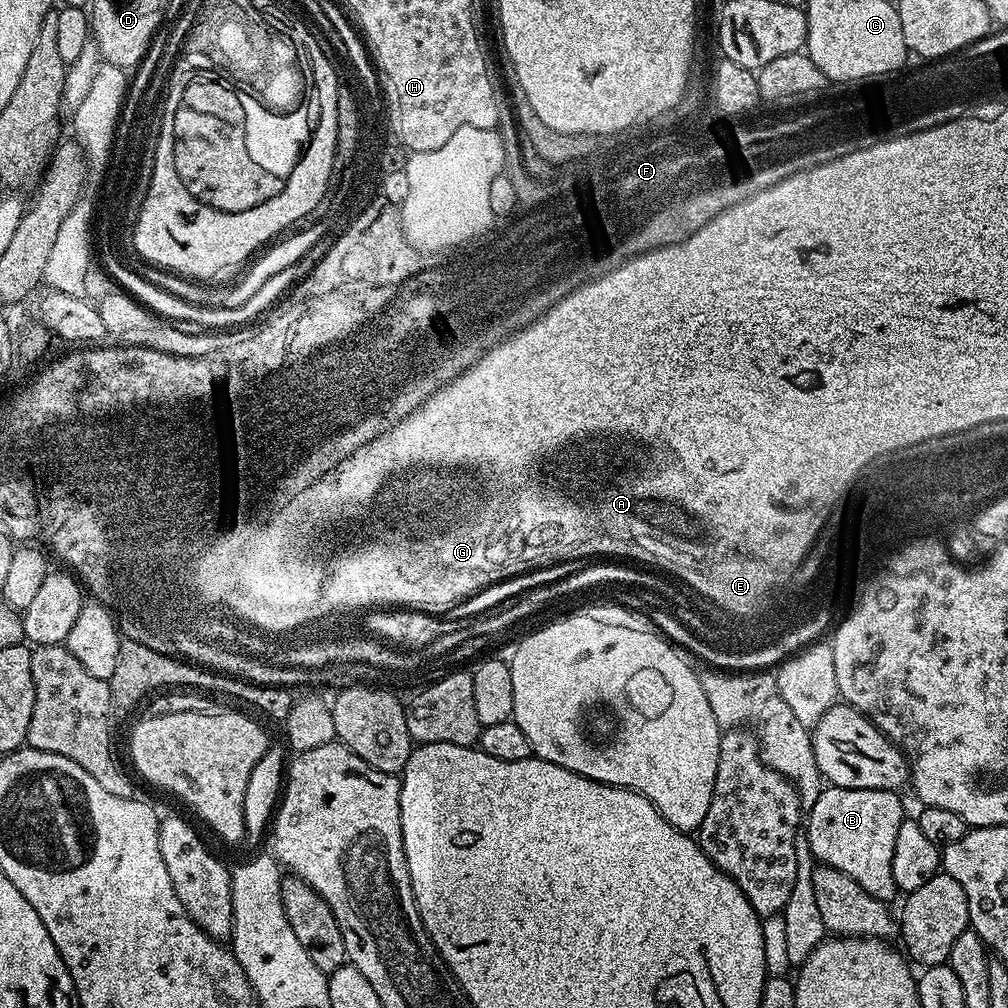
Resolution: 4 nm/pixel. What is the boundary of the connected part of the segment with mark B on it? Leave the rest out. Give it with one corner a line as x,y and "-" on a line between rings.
828,786
821,792
818,802
814,802
814,806
806,812
806,835
815,859
821,865
854,878
858,886
865,888
874,898
885,902
892,902
892,899
898,896
894,882
894,842
898,838
902,822
906,819
904,804
896,796
899,795
895,791

